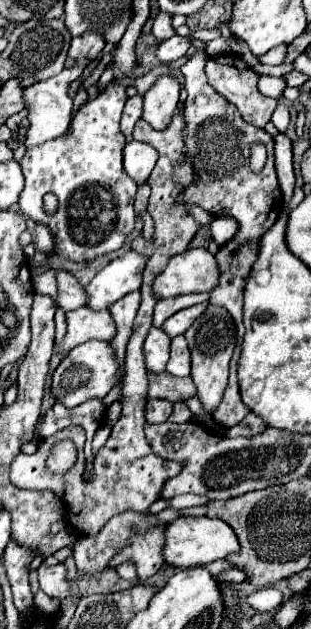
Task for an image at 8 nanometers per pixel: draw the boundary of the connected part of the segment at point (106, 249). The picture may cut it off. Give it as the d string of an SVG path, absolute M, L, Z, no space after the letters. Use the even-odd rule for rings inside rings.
M112 83L104 95L78 109L70 133L28 149L20 161L26 177L26 187L18 201L22 213L50 229L54 253L64 259L92 261L98 255L116 251L134 229L134 195L138 185L122 167L126 139L120 131L120 115L124 103L124 87ZM48 191L60 201L56 215L44 213L43 197Z

